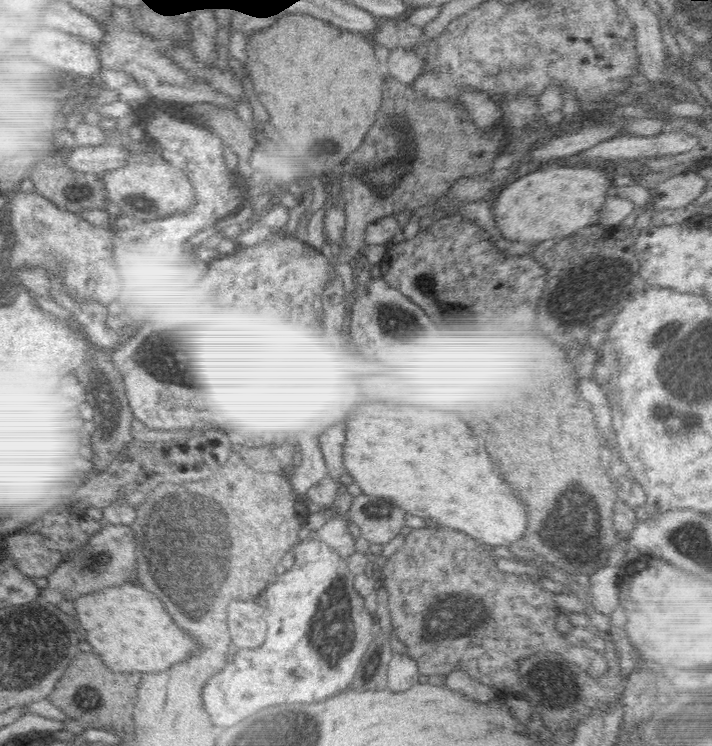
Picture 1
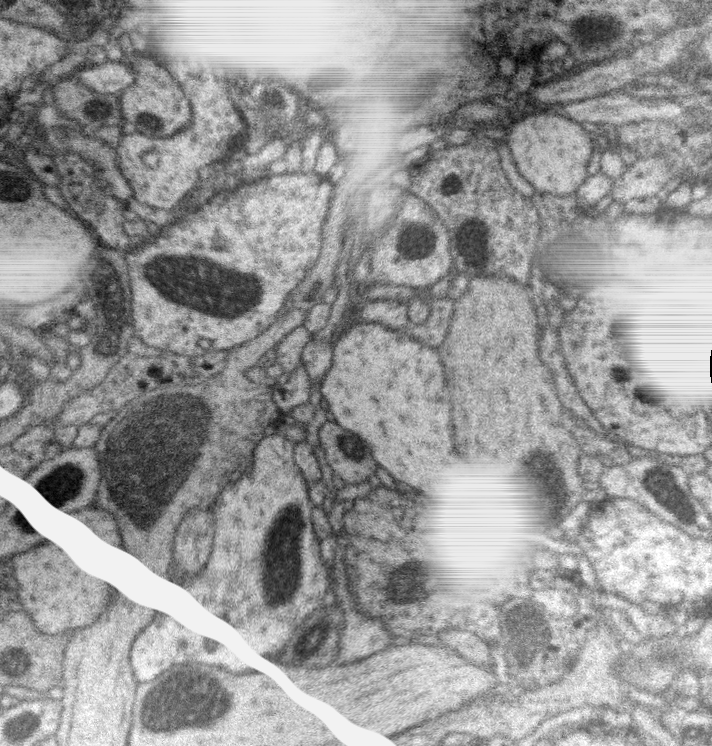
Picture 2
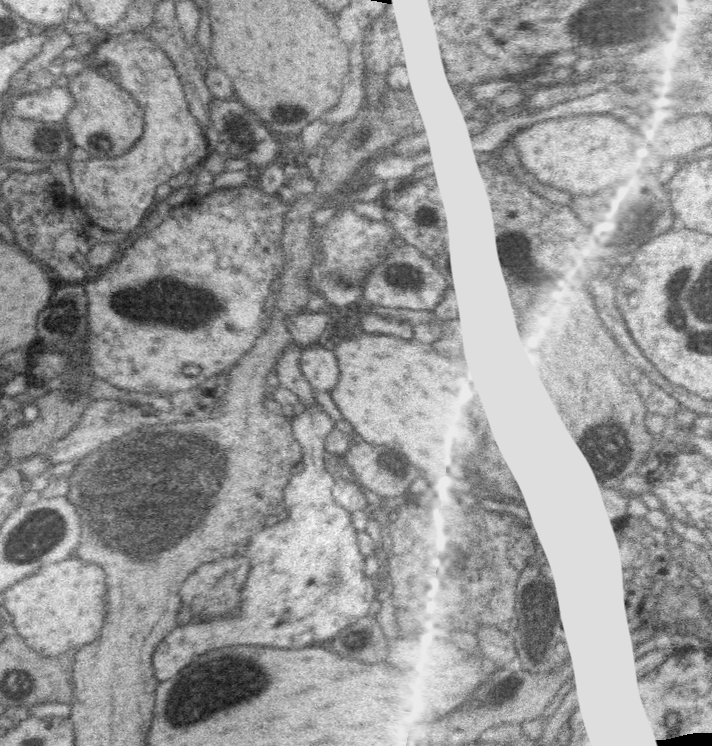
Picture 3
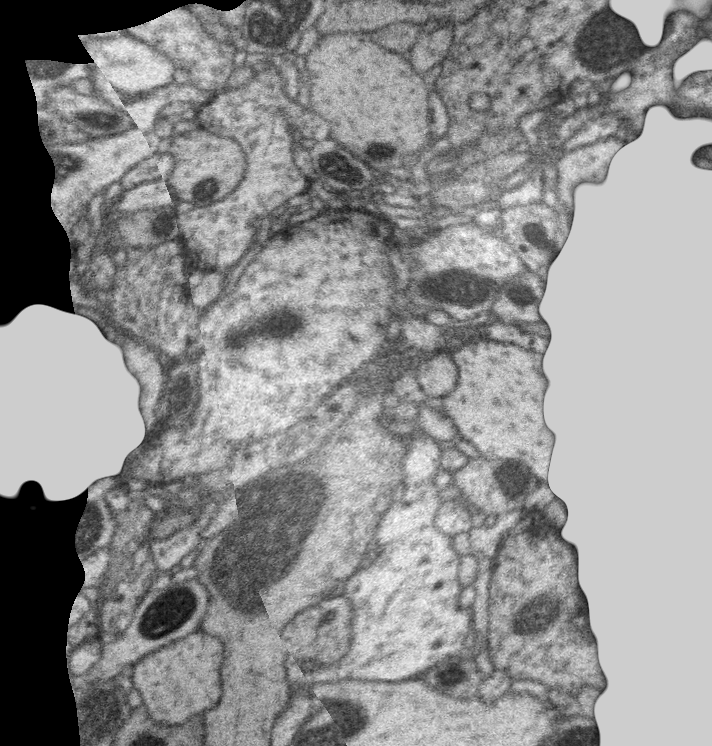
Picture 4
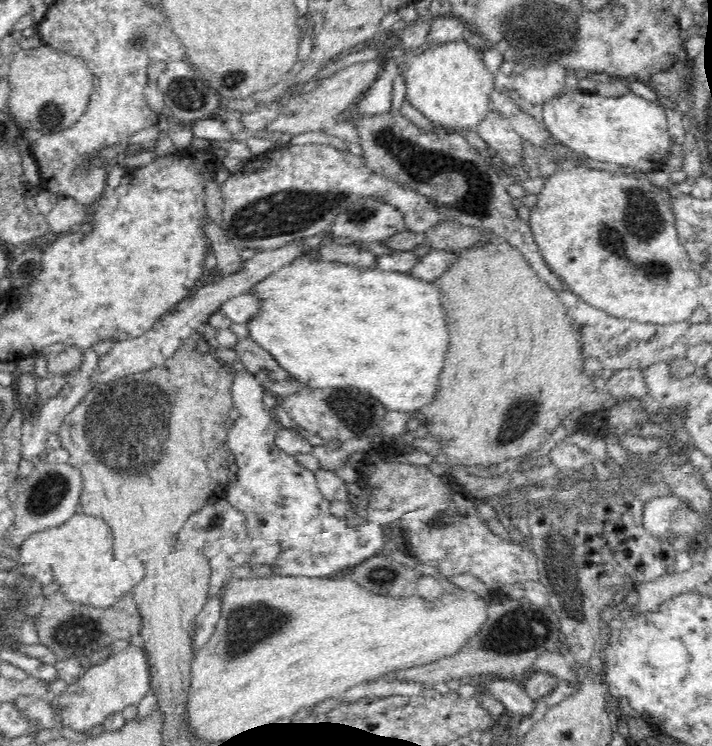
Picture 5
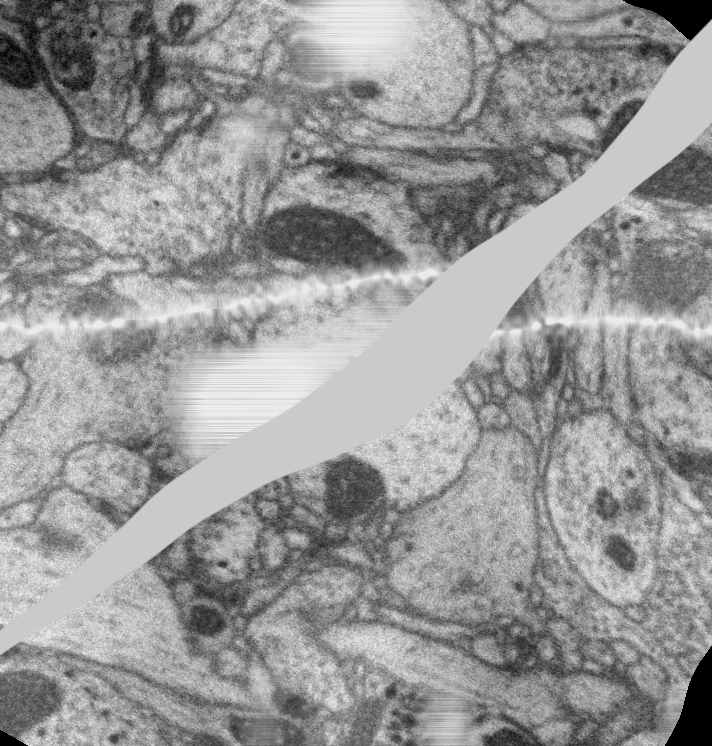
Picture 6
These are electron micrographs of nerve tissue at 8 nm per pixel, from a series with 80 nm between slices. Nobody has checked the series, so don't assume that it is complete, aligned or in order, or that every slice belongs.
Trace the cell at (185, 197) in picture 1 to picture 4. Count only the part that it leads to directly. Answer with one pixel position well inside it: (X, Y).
(211, 167)

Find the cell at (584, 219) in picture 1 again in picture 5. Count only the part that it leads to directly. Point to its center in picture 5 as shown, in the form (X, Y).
(450, 85)

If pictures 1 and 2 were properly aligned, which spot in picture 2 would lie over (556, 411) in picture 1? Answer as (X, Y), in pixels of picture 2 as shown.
(523, 365)

